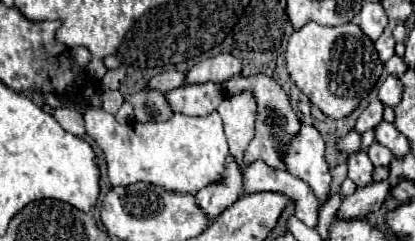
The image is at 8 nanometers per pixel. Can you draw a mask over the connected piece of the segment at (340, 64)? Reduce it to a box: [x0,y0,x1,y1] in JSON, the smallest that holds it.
[285,22,383,118]

